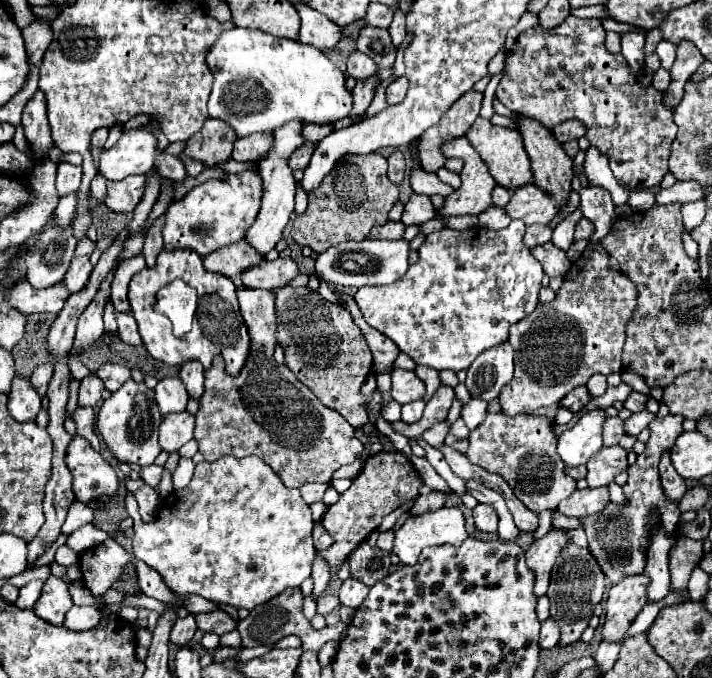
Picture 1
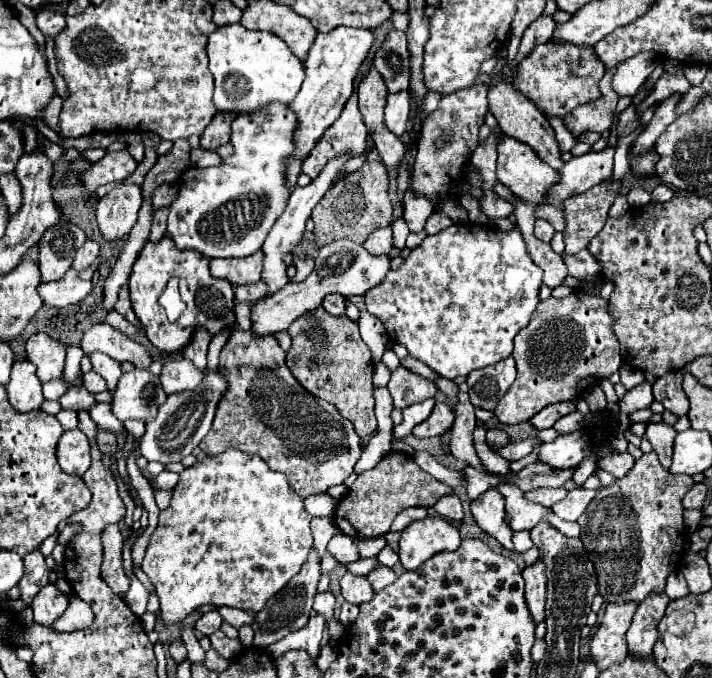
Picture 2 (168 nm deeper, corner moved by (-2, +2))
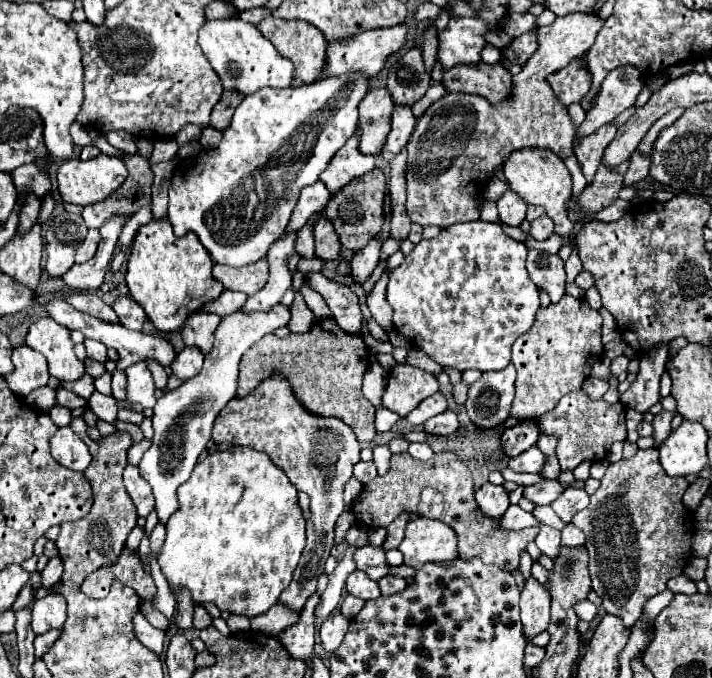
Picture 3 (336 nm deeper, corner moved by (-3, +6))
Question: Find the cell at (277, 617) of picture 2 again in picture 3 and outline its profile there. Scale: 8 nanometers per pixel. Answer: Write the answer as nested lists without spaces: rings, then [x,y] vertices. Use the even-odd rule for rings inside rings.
[[[271,373],[247,397],[233,397],[219,413],[213,427],[213,441],[229,445],[247,445],[267,453],[269,459],[287,473],[297,491],[311,497],[311,517],[307,519],[307,545],[293,573],[291,585],[281,593],[279,605],[299,613],[305,601],[315,593],[317,579],[333,547],[333,527],[345,511],[343,487],[351,479],[353,467],[359,463],[359,441],[347,423],[339,417],[319,417],[299,405],[297,397],[283,373]]]

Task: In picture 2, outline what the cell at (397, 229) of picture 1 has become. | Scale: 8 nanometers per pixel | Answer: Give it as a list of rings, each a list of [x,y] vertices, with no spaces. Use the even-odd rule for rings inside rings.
[[[378,229],[374,233],[370,233],[370,237],[364,243],[364,249],[370,255],[386,255],[392,249],[392,229]]]

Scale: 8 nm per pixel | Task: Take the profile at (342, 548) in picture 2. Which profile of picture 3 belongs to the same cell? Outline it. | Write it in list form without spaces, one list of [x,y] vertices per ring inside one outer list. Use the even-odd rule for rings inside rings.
[[[359,547],[359,549],[355,549],[355,565],[359,571],[367,573],[375,581],[389,575],[385,551],[381,547]]]

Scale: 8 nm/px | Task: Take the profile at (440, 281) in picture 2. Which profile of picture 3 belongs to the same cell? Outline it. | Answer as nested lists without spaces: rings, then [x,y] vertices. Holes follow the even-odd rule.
[[[481,219],[469,221],[469,223],[455,223],[447,229],[443,229],[435,239],[419,241],[415,245],[415,249],[405,257],[405,261],[389,273],[387,301],[393,309],[393,327],[395,327],[395,331],[403,333],[403,337],[407,337],[407,341],[411,345],[415,345],[427,357],[437,361],[441,367],[451,367],[451,369],[457,369],[457,371],[465,371],[465,369],[495,371],[495,369],[507,367],[509,361],[511,361],[511,345],[515,343],[515,339],[519,335],[523,335],[523,333],[527,333],[527,329],[531,329],[531,325],[535,321],[535,311],[539,309],[539,289],[529,279],[529,273],[525,269],[525,259],[527,259],[527,247],[521,241],[515,241],[515,239],[507,237],[497,223],[485,223]]]

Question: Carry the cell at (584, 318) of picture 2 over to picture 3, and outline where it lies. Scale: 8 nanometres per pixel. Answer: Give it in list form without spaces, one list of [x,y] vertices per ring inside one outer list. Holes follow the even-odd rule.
[[[563,295],[561,301],[537,311],[533,327],[513,343],[511,363],[517,367],[517,393],[511,403],[511,417],[519,421],[539,417],[539,413],[551,411],[563,395],[581,389],[589,377],[585,365],[595,363],[603,355],[601,323],[601,315],[585,299],[573,295]]]

